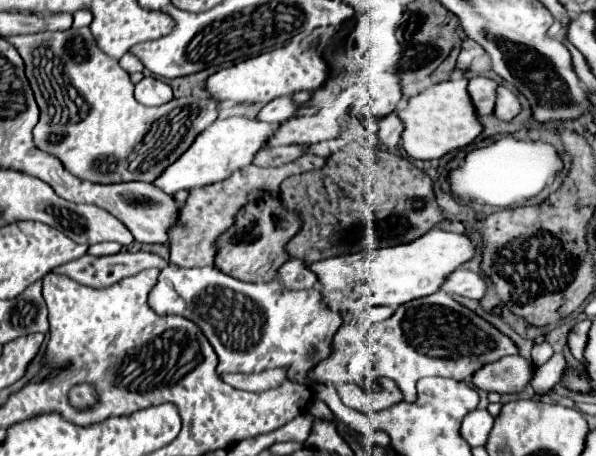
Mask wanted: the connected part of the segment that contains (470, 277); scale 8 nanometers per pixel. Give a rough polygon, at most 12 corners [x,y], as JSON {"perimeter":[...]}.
{"perimeter":[[458,268],[440,290],[480,300],[486,284],[480,274]]}

